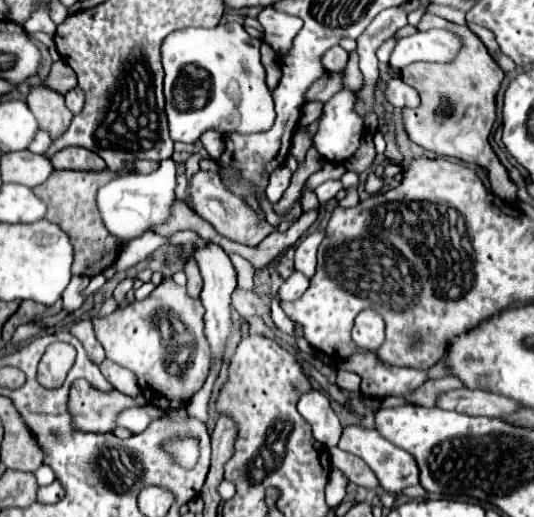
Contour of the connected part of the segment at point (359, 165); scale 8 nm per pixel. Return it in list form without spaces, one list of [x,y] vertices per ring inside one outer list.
[[[364,136],[358,152],[348,160],[348,168],[354,170],[354,172],[364,172],[364,170],[368,170],[372,166],[374,156],[376,156],[376,152],[374,152],[372,138],[370,136]]]

